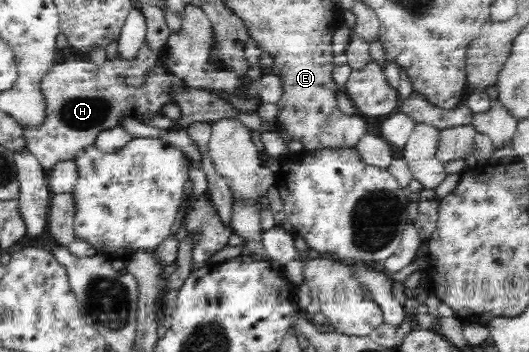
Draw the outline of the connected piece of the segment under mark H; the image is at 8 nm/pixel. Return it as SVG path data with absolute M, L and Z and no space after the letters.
M145 43L137 57L130 62L125 62L117 56L113 61L106 60L103 65L95 65L92 61L83 61L75 57L57 63L49 68L40 83L46 102L45 117L41 126L23 129L27 149L39 161L48 176L49 169L54 167L57 161L74 160L77 152L93 144L97 133L119 126L121 117L141 119L143 115L147 117L147 113L161 113L163 103L173 103L173 98L168 93L169 87L184 87L183 80L165 67L160 51L149 48Z

